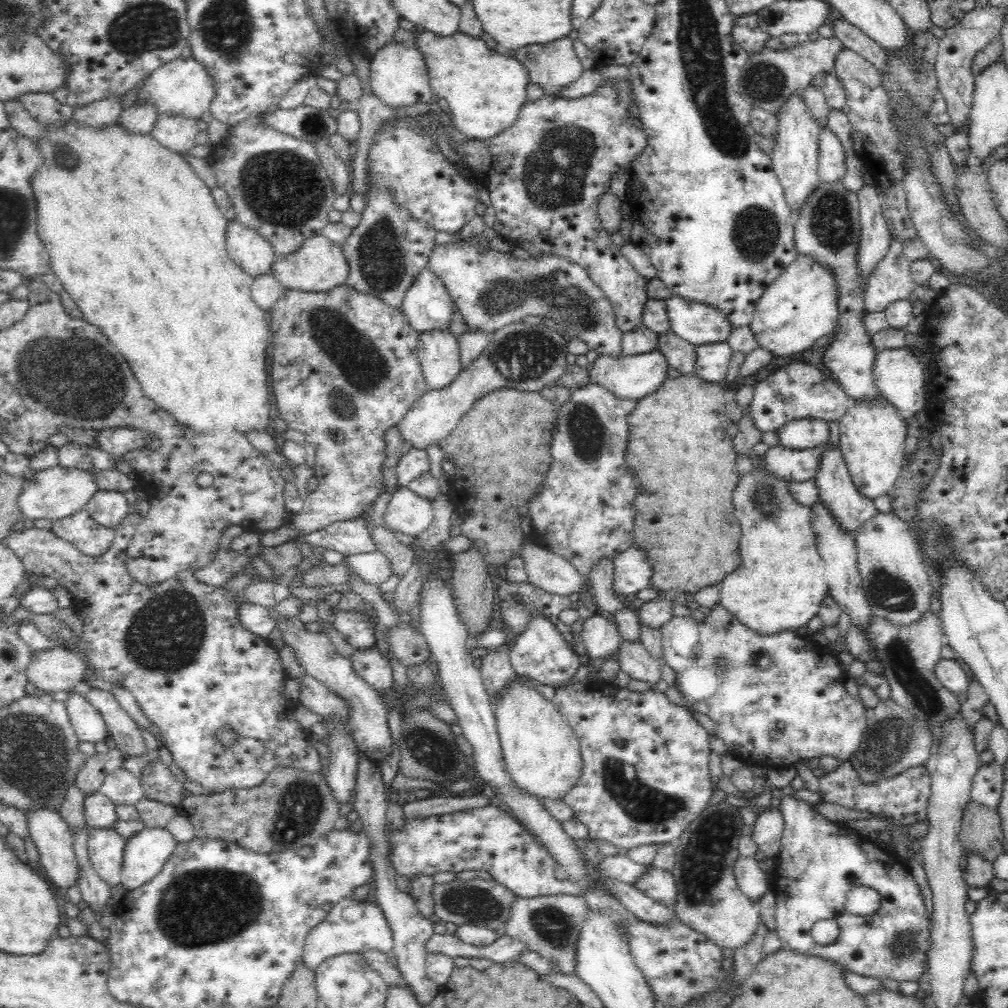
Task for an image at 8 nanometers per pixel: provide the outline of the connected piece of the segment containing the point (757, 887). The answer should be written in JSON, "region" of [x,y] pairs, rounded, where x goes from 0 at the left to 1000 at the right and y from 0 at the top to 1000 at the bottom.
{"region":[[[734,848],[727,855],[727,868],[731,881],[748,896],[763,883],[763,866],[756,865],[748,850]]]}

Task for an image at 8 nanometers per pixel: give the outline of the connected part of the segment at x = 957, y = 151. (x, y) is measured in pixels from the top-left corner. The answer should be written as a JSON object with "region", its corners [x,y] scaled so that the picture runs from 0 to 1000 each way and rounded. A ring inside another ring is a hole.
{"region":[[[982,6],[966,7],[966,10],[962,10],[960,14],[956,14],[956,17],[950,24],[938,29],[937,37],[932,40],[932,50],[928,60],[928,71],[932,80],[932,91],[939,101],[939,110],[942,116],[941,121],[945,125],[944,132],[938,134],[937,144],[938,144],[938,150],[942,154],[943,162],[947,169],[956,167],[963,155],[960,125],[967,77],[964,74],[963,62],[975,47],[978,47],[985,38],[993,35],[992,26],[994,26],[994,20],[996,20],[996,11],[992,10],[992,8]]]}

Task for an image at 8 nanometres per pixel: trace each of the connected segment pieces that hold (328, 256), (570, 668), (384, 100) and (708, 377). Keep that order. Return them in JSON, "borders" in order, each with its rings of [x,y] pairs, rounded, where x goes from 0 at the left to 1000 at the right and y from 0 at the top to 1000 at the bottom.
{"borders":[[[[320,233],[303,236],[298,244],[285,253],[276,253],[269,262],[267,270],[283,287],[298,287],[304,290],[325,289],[342,283],[345,263],[338,243],[330,241]]],[[[531,612],[510,641],[507,641],[506,657],[514,672],[532,675],[534,679],[547,681],[551,685],[567,681],[571,677],[569,671],[573,667],[573,662],[577,661],[574,651],[552,626],[552,622],[538,612]]],[[[390,43],[377,50],[367,61],[367,85],[369,94],[376,97],[380,105],[403,107],[415,101],[431,103],[432,97],[426,85],[425,67],[413,44]]],[[[719,337],[689,342],[688,370],[702,379],[716,379],[722,369],[722,360],[726,350]]]]}

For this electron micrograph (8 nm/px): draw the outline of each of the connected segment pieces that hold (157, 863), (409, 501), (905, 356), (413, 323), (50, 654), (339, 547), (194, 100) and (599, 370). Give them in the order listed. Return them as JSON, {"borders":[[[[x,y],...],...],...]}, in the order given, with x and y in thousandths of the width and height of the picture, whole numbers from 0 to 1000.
{"borders":[[[[164,821],[137,822],[123,838],[120,876],[131,883],[153,871],[167,855],[177,836]]],[[[404,482],[396,483],[383,502],[381,517],[385,526],[413,533],[429,521],[429,497],[416,492]]],[[[902,343],[872,347],[867,359],[867,379],[874,392],[897,414],[908,412],[919,403],[918,372]]],[[[421,267],[403,290],[397,307],[409,327],[419,331],[444,326],[452,304],[437,277]]],[[[63,640],[34,644],[25,670],[41,688],[67,687],[79,677],[83,667],[82,657]]],[[[360,514],[331,518],[318,526],[301,532],[306,543],[332,546],[346,554],[349,550],[373,548],[373,541]]],[[[191,57],[175,58],[157,65],[142,81],[135,91],[135,104],[150,103],[157,114],[180,115],[181,117],[198,118],[207,109],[209,97],[212,95],[212,82],[208,74]]],[[[651,346],[632,352],[621,352],[619,350],[611,353],[593,351],[589,359],[581,363],[585,380],[598,383],[603,389],[610,391],[613,397],[625,395],[625,397],[631,398],[649,389],[655,383],[655,380],[661,375],[662,365],[661,356]]]]}

